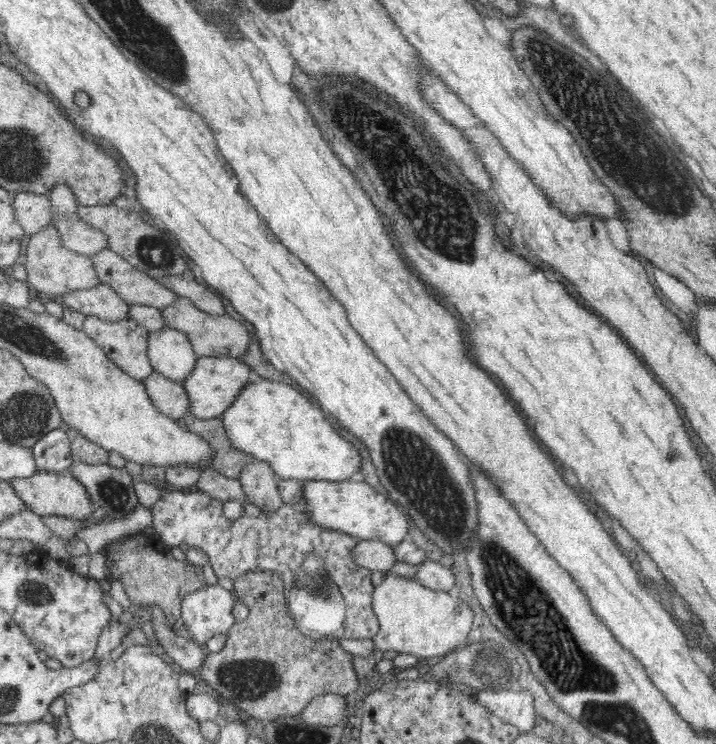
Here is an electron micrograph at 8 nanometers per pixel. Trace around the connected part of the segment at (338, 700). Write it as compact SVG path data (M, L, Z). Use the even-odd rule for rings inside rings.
M334 693L316 695L301 713L301 719L311 725L334 726L342 721L347 710L346 696Z

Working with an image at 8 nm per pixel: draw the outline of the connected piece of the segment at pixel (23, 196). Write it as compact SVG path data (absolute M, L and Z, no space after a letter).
M18 191L13 193L14 216L26 234L36 234L50 226L51 202L47 195Z

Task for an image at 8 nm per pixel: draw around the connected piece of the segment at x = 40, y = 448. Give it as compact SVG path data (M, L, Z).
M64 427L44 434L31 446L31 454L36 462L37 471L63 473L68 471L75 461Z

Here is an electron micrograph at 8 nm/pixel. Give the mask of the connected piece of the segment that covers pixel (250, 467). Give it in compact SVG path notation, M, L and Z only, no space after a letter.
M257 460L246 464L244 470L240 472L239 482L248 503L266 516L272 516L284 506L278 491L277 479L269 465Z

